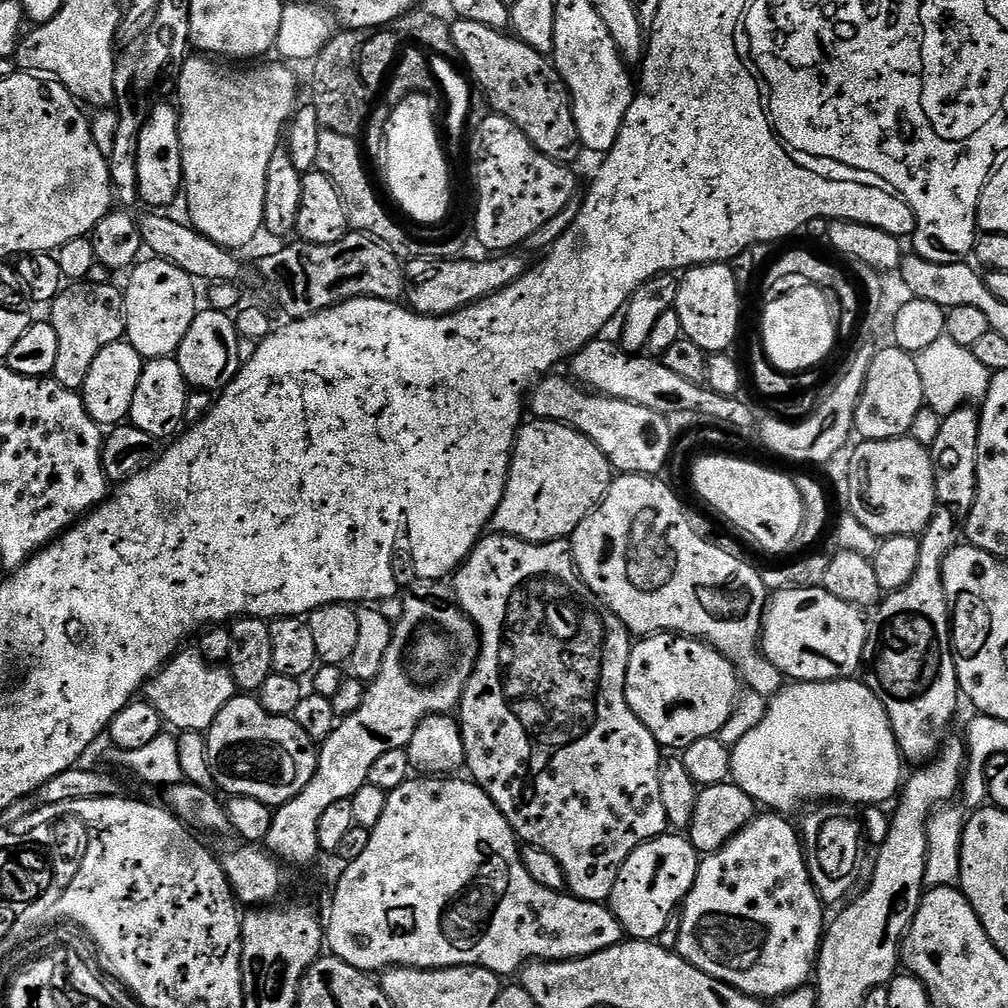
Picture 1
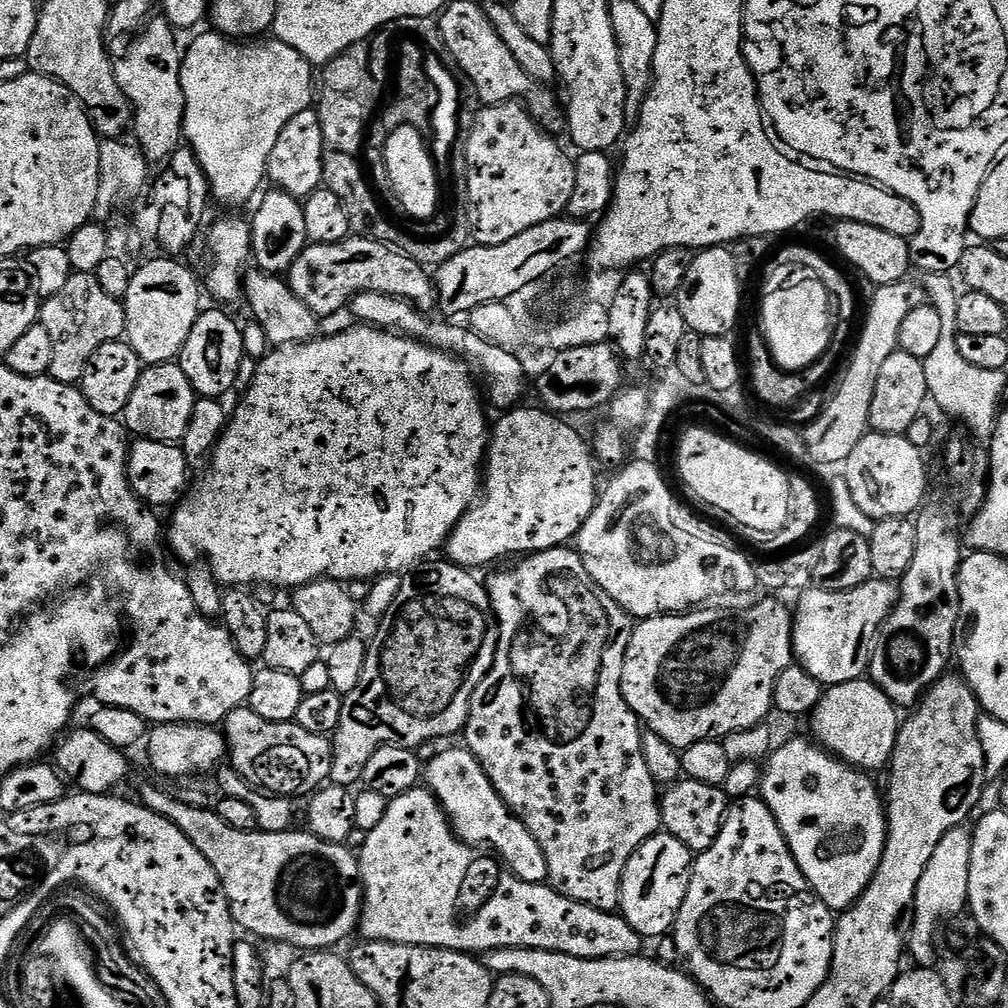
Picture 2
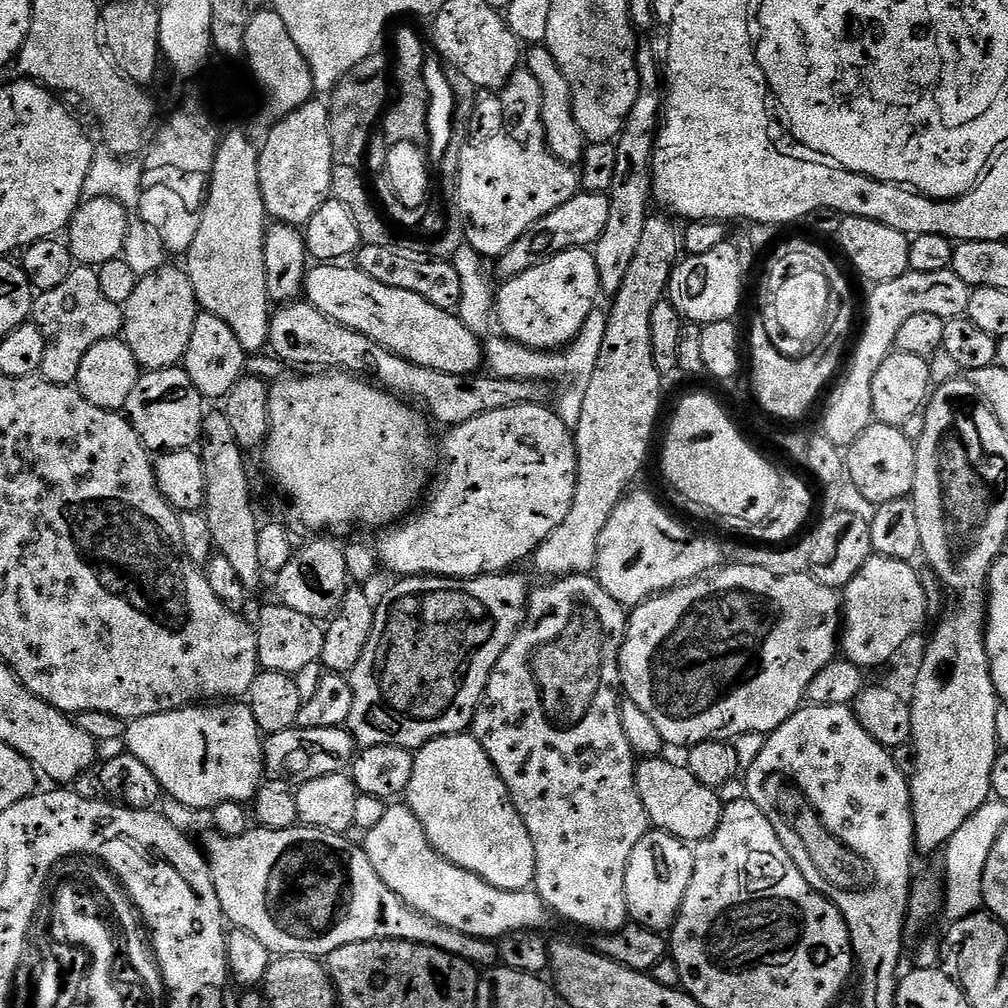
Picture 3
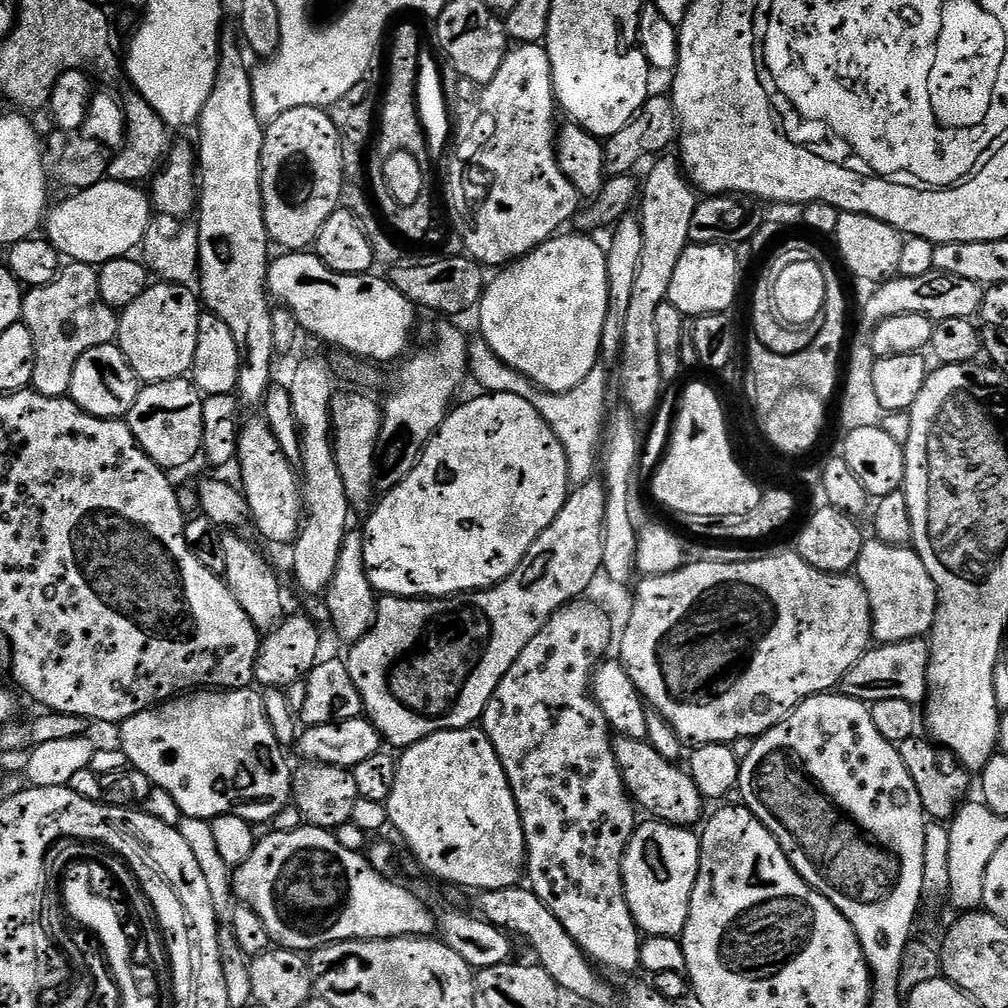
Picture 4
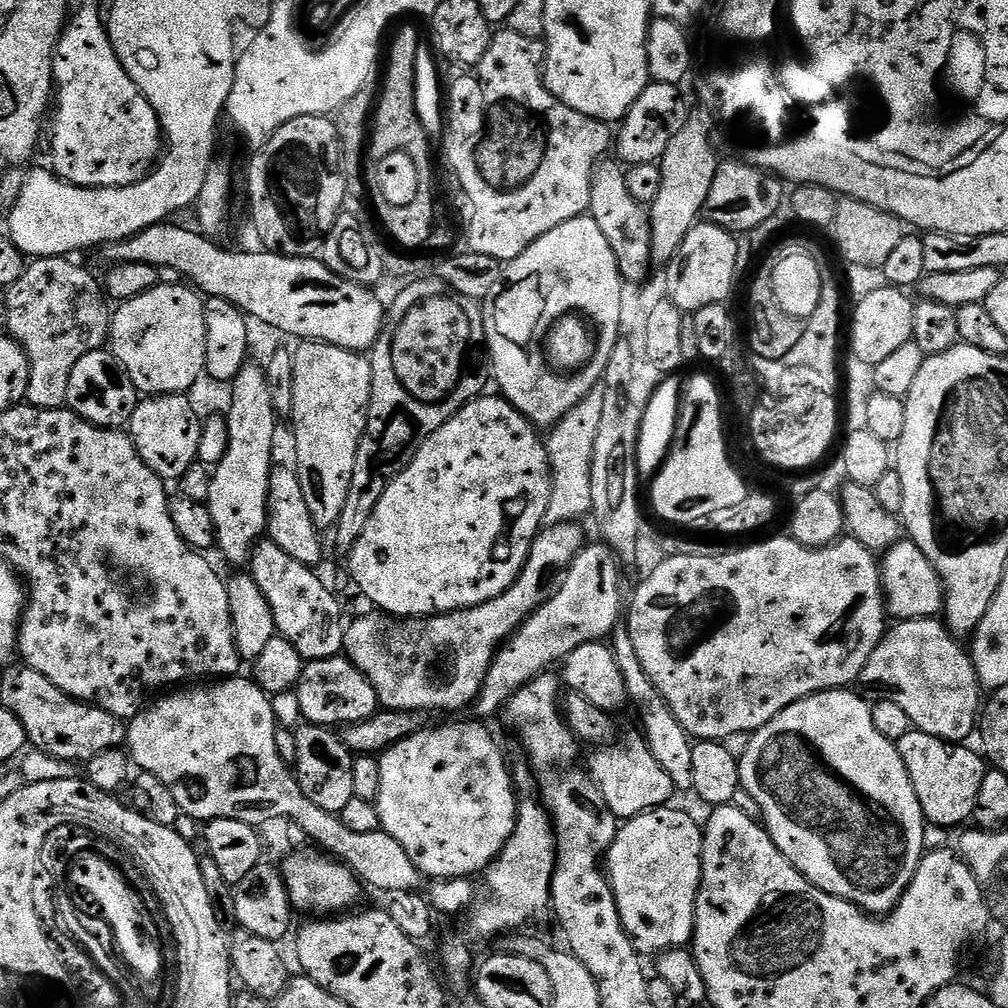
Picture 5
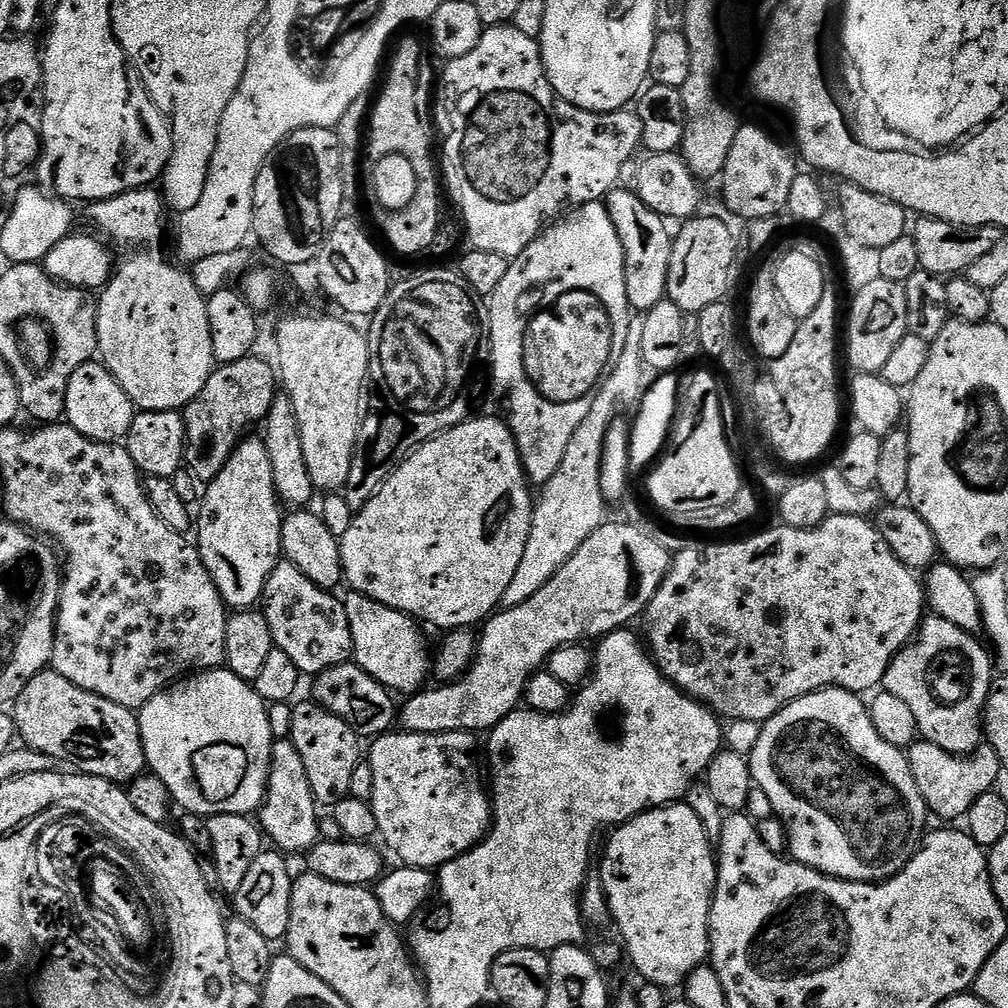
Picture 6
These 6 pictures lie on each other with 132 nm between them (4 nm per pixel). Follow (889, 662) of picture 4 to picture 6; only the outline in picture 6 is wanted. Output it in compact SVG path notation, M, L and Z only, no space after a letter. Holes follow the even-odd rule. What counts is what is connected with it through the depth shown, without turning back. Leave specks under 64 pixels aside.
M929 615L912 640L890 662L882 685L883 691L894 694L894 698L900 698L906 702L906 706L910 706L917 733L923 739L957 757L967 757L982 743L984 704L988 701L994 679L993 657L989 649L983 643L980 645L976 639L973 633L954 626L954 622Z

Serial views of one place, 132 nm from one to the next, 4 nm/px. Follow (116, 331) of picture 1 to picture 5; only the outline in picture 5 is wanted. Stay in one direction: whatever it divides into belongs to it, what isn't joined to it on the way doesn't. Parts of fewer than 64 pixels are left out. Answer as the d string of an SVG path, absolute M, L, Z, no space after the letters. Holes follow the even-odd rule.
M41 256L33 259L31 263L25 267L22 278L18 278L18 282L7 285L4 296L4 320L8 323L6 328L7 335L13 340L17 340L22 346L22 350L28 359L30 366L30 386L26 386L26 394L28 395L26 404L29 408L41 408L42 410L58 410L65 407L68 402L68 391L70 390L70 374L74 374L74 366L78 366L78 361L86 358L86 354L101 351L109 343L110 340L110 306L106 299L105 290L101 281L96 280L96 276L88 268L83 268L80 264L75 264L75 259L66 256Z

